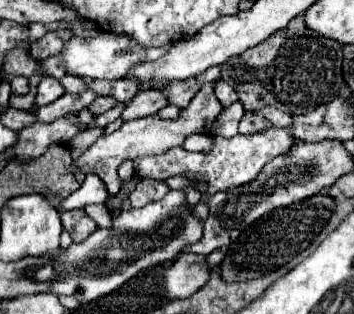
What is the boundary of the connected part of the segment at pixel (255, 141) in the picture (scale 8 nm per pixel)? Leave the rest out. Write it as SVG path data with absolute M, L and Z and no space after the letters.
M270 126L268 130L254 132L254 134L236 134L232 138L212 136L212 150L210 152L186 152L182 148L166 150L160 156L140 156L134 158L134 174L140 178L156 178L168 180L170 176L186 176L192 178L196 184L204 184L206 190L202 192L202 202L208 206L212 194L224 192L232 186L244 186L252 182L260 170L276 156L286 154L294 146L294 136L288 126Z

